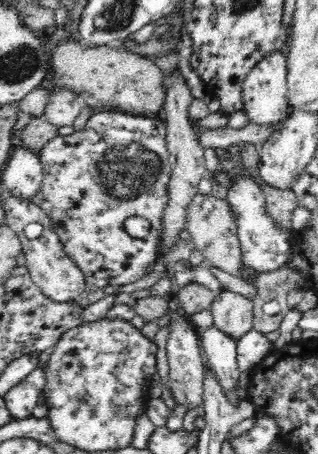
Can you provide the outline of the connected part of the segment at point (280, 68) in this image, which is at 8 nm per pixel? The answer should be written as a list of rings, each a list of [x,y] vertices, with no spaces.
[[[281,51],[266,55],[246,75],[241,90],[242,109],[247,116],[247,123],[254,123],[258,127],[276,125],[287,116],[290,109],[288,104],[287,87],[287,58]]]

